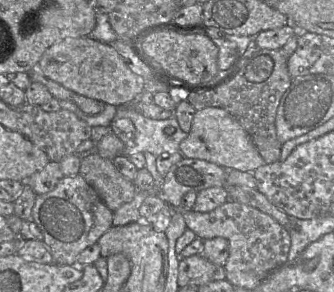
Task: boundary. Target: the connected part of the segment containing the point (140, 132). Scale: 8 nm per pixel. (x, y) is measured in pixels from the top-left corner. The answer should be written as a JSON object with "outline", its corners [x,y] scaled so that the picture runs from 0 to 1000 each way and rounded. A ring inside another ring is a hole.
{"outline":[[[392,356],[350,366],[341,408],[389,408],[404,432],[398,497],[371,507],[368,531],[386,534],[404,524],[452,524],[467,538],[497,524],[536,521],[536,497],[560,469],[524,397],[491,411],[461,411],[428,397]],[[503,432],[524,438],[518,462],[497,462],[491,442]]]}

